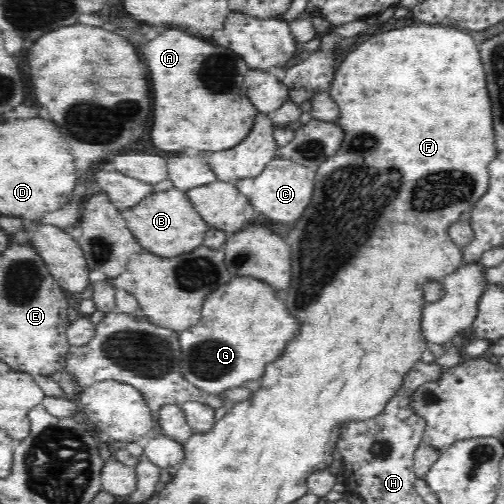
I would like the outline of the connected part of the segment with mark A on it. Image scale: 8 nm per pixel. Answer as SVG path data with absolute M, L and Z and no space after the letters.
M166 28L150 42L142 44L142 54L150 72L152 84L152 142L165 152L176 153L186 148L204 152L226 150L244 140L251 130L257 108L248 99L243 72L248 69L245 60L233 50L220 44L210 44L202 38L190 36L180 28Z

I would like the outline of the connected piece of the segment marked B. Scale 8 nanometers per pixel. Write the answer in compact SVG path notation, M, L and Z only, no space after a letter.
M178 188L153 192L138 204L121 211L126 226L142 249L152 254L171 257L200 246L209 227L196 212L188 197Z

